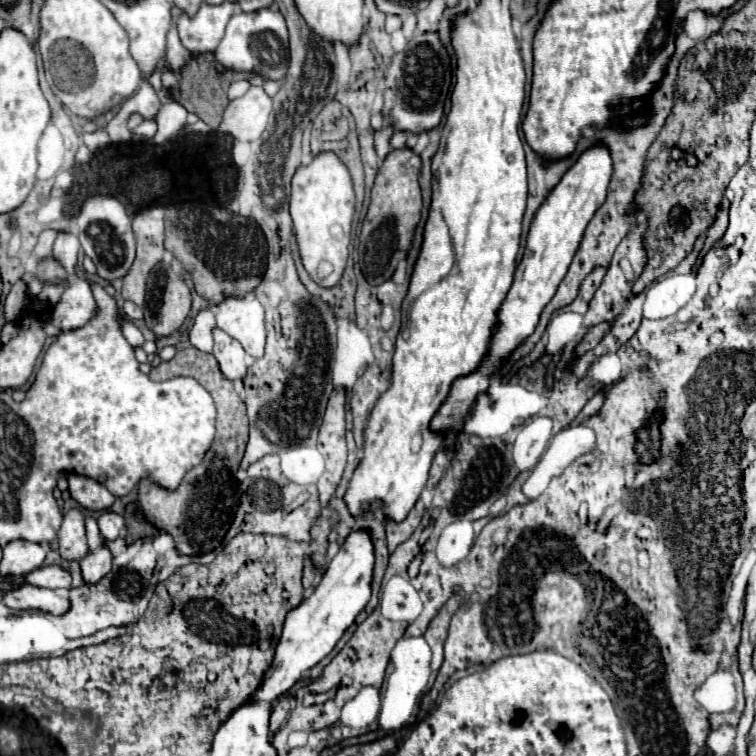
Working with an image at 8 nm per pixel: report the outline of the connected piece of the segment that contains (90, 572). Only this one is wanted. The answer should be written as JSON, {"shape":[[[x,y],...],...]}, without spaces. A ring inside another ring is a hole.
{"shape":[[[102,546],[96,552],[90,552],[88,556],[84,556],[80,560],[80,568],[82,568],[82,578],[86,584],[96,584],[100,582],[112,568],[112,554],[106,546]]]}

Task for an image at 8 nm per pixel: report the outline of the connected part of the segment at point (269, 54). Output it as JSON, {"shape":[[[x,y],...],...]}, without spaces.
{"shape":[[[276,8],[234,14],[226,26],[226,34],[214,50],[216,62],[228,70],[254,72],[264,80],[282,80],[288,70],[288,30],[284,16]]]}

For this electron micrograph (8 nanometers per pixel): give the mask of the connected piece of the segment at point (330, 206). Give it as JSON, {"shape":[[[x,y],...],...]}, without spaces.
{"shape":[[[320,152],[308,166],[300,166],[296,170],[292,178],[290,216],[294,220],[294,234],[304,268],[320,286],[336,286],[342,278],[350,252],[348,246],[354,206],[356,198],[350,172],[334,152]]]}

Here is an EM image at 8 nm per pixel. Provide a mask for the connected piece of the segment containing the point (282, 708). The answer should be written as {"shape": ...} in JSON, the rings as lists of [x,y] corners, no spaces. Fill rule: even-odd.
{"shape":[[[282,696],[282,698],[274,704],[272,714],[270,714],[270,732],[272,732],[272,734],[286,722],[290,708],[292,708],[292,704],[290,704],[290,700],[288,700],[286,696]]]}

